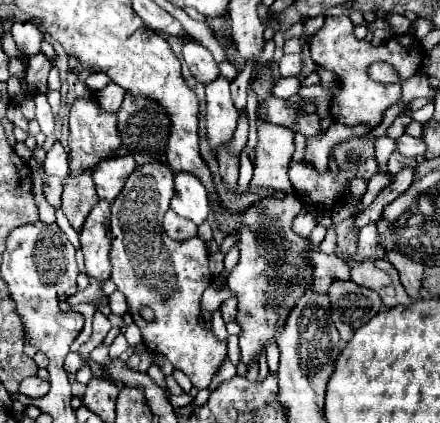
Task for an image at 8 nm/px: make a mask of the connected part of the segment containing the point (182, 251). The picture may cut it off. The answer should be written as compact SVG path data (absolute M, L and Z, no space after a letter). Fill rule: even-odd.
M163 162L137 166L135 174L131 174L131 178L127 178L119 198L115 198L115 202L111 204L111 210L113 210L113 216L111 216L111 244L113 244L113 248L111 248L111 266L113 266L111 280L117 284L119 292L125 294L129 314L133 316L133 322L139 326L147 348L155 354L165 356L177 370L181 370L185 376L189 376L193 386L203 390L209 386L211 378L215 376L215 372L219 370L223 360L227 358L227 344L217 342L217 338L199 324L201 296L207 288L203 284L211 282L211 272L209 272L209 264L207 264L209 254L205 250L205 242L203 240L175 242L165 234L165 230L161 226L163 214L169 210L169 200L173 198L173 194L175 194L173 172ZM141 306L153 308L153 312L157 314L157 320L145 322L139 316Z

